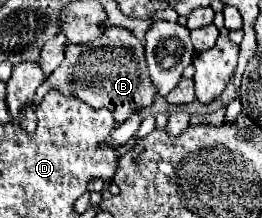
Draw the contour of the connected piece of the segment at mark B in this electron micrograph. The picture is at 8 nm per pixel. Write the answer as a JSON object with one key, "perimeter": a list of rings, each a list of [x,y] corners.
{"perimeter":[[[120,26],[106,28],[104,36],[96,38],[94,42],[68,44],[64,62],[44,80],[44,84],[40,84],[34,102],[40,102],[50,88],[58,88],[64,96],[76,96],[92,108],[112,110],[114,120],[120,120],[120,124],[134,110],[150,106],[158,96],[158,90],[148,74],[144,44],[132,32]]]}

